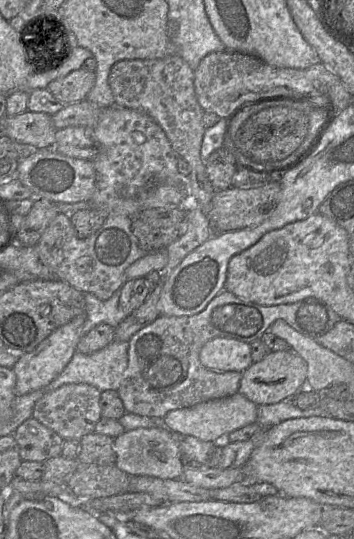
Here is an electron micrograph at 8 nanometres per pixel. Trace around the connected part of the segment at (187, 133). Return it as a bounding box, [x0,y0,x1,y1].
[109,54,216,217]

